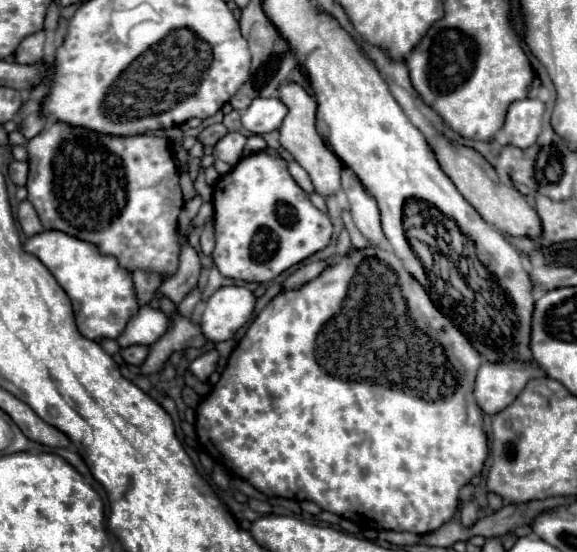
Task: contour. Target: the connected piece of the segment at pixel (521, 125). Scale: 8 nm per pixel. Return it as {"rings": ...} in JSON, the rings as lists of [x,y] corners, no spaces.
{"rings":[[[520,99],[510,105],[504,131],[510,137],[510,143],[526,149],[536,143],[542,129],[544,103],[540,99]]]}

